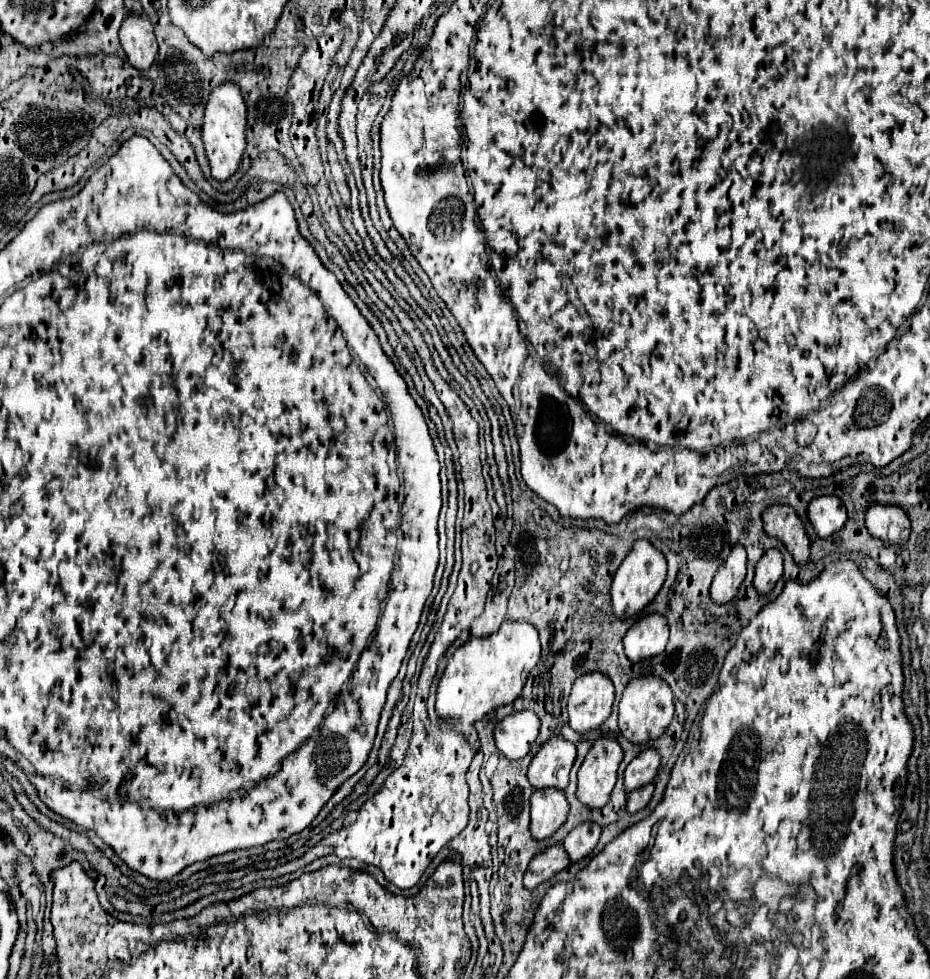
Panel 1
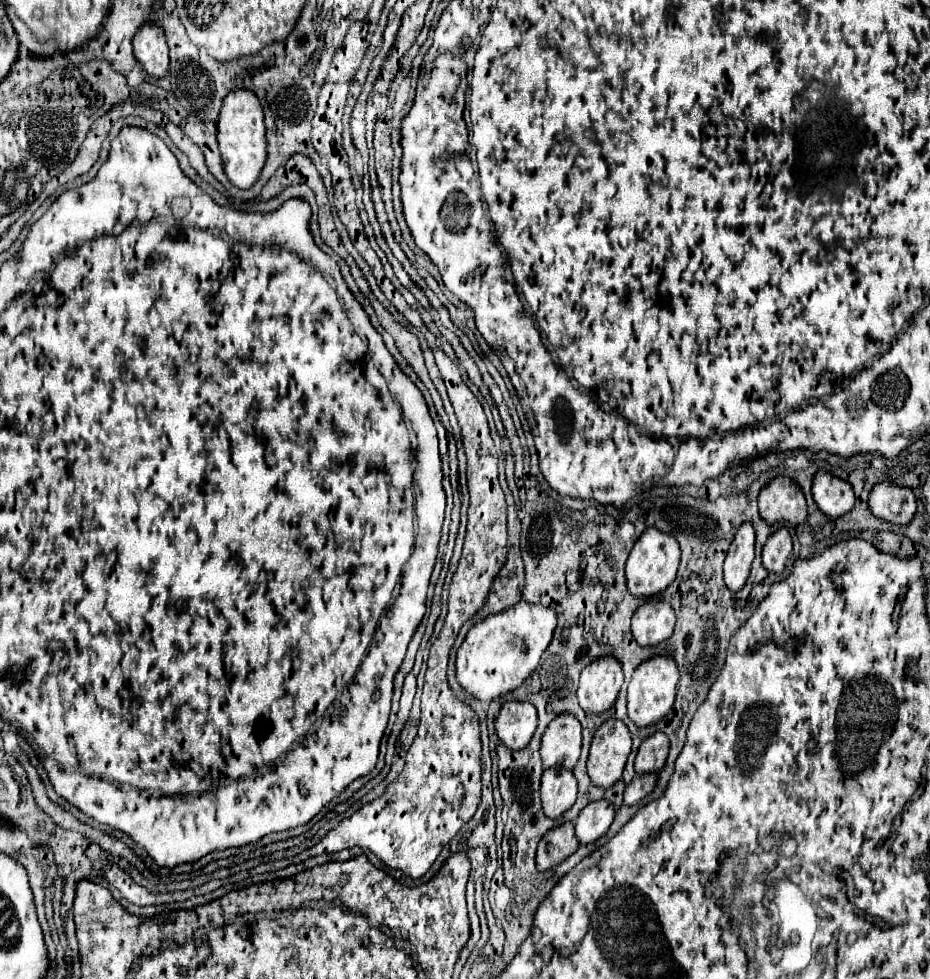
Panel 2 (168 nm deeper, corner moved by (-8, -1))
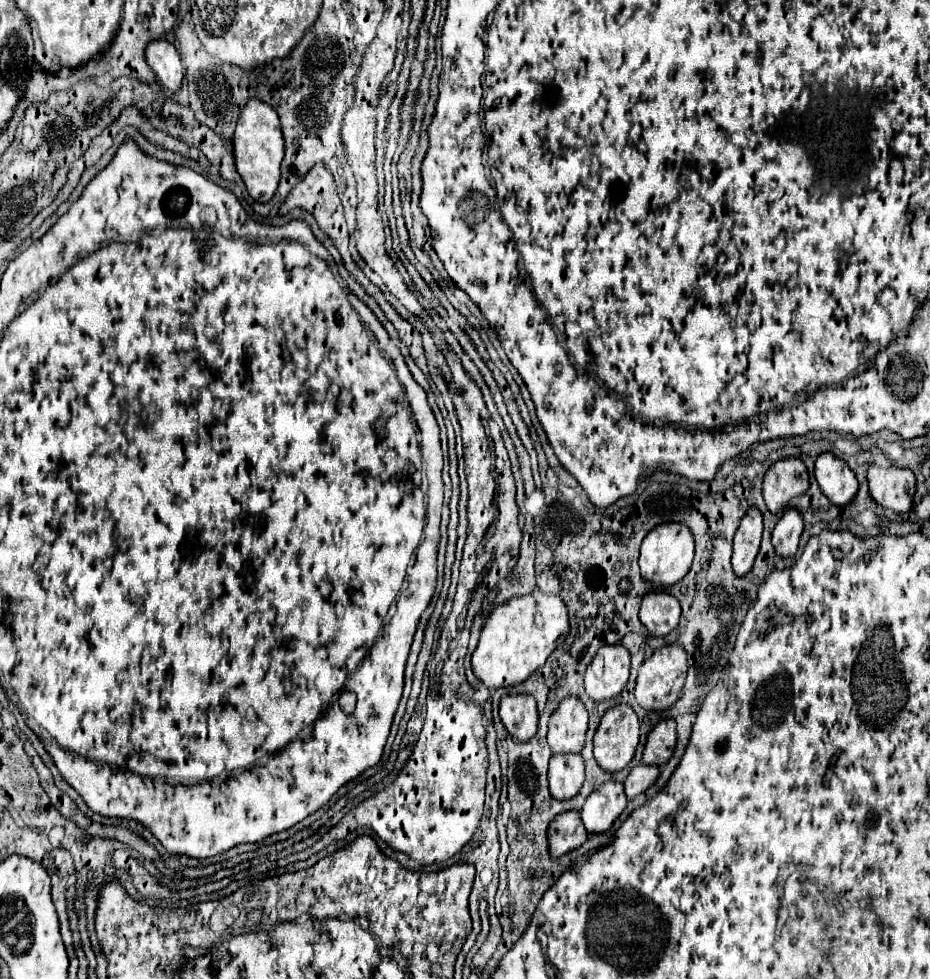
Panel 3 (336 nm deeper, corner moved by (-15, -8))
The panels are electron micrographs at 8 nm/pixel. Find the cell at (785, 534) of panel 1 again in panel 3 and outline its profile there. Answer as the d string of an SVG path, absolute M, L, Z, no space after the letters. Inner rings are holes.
M788 457L768 469L762 483L762 497L772 513L782 513L794 497L806 495L808 487L810 481L804 463L796 457Z

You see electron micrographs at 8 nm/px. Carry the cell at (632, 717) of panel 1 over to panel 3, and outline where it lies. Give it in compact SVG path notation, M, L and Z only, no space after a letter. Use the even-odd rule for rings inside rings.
M674 643L674 645L668 645L668 647L654 651L652 657L646 659L638 671L638 679L636 679L638 705L646 711L664 711L664 709L672 707L682 693L684 679L686 679L686 653L682 647L678 647Z

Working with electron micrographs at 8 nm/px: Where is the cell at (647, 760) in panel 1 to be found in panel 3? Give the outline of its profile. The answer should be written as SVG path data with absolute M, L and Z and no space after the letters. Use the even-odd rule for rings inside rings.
M672 719L660 721L646 739L644 745L644 763L664 765L672 757L676 745L676 723Z

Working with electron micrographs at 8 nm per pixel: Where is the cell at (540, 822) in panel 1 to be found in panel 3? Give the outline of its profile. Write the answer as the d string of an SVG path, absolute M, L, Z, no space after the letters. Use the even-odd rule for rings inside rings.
M552 755L548 783L550 795L556 801L570 801L576 797L584 783L582 755Z

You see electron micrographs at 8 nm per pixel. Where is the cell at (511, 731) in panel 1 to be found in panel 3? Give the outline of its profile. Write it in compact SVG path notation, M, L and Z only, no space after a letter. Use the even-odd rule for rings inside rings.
M508 695L500 701L500 719L514 741L530 741L538 731L536 701L530 695Z

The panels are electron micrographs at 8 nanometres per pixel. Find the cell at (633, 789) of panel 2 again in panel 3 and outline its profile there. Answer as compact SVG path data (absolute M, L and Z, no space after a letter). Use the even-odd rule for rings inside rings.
M638 765L638 767L634 767L630 771L630 775L628 775L628 779L624 781L628 801L632 801L640 793L644 793L648 787L652 787L654 781L658 779L658 775L660 775L660 771L654 765Z

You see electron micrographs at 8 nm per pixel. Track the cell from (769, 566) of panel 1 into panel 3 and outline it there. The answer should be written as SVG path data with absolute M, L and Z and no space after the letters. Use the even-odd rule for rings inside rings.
M788 509L782 519L776 523L774 531L772 531L772 545L778 557L782 559L790 559L796 549L798 549L798 541L802 535L802 517L796 509Z

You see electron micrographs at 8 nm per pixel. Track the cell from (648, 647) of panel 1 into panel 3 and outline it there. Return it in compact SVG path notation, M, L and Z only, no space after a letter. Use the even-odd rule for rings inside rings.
M648 593L642 599L640 621L652 637L664 637L678 627L680 603L668 593Z

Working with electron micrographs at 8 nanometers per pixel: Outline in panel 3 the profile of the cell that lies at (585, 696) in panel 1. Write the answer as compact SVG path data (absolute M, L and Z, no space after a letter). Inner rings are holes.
M604 645L586 669L586 693L592 701L608 701L622 693L628 683L630 653L622 645Z

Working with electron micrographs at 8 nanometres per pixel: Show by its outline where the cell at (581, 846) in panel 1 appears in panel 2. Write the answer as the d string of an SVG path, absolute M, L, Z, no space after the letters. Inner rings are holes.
M597 800L587 804L575 820L575 834L579 842L589 844L599 840L609 830L613 816L615 816L615 808L607 800Z

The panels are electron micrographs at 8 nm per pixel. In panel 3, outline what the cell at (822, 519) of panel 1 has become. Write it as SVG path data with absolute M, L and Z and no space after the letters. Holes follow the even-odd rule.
M824 453L816 461L816 481L824 495L836 505L846 507L858 493L858 481L848 465L830 453Z

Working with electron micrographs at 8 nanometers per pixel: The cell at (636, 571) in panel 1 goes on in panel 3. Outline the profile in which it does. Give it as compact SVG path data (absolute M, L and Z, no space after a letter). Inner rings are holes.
M664 523L654 527L642 541L640 547L640 573L644 581L656 585L656 587L670 587L678 583L692 565L694 557L694 537L686 525L680 523Z

